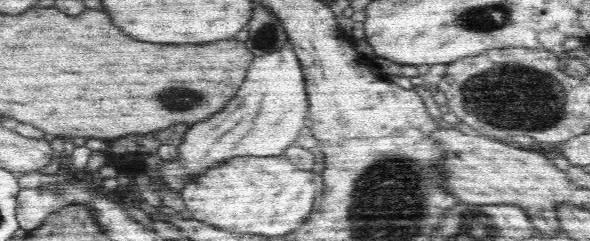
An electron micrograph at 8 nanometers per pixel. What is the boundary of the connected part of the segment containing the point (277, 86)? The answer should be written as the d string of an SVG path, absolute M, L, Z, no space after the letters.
M286 41L279 49L254 58L252 66L248 68L248 76L246 76L244 84L240 86L238 94L228 102L226 110L222 110L222 112L214 114L212 118L192 126L186 132L186 138L178 146L180 158L172 160L172 162L163 161L160 170L155 171L157 177L153 178L154 189L159 192L162 188L166 188L181 194L185 188L184 184L198 178L202 172L228 163L228 160L244 156L284 156L285 150L295 145L294 140L297 140L302 135L303 129L308 127L306 126L308 124L307 110L308 96L306 96L302 65L296 57L294 45L290 41Z

